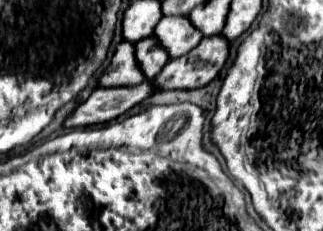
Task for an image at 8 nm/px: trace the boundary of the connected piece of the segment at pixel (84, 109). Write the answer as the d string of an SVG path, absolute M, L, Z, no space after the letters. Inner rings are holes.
M144 80L136 86L122 86L122 88L98 88L92 92L92 96L82 102L74 114L64 122L66 128L74 126L90 126L100 122L110 122L124 112L128 112L132 106L140 104L148 96L156 92L154 80Z

